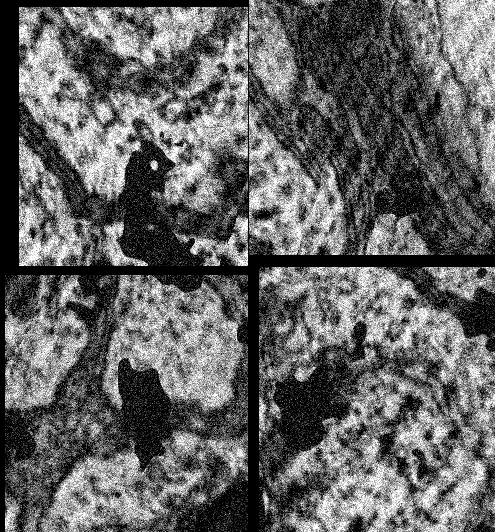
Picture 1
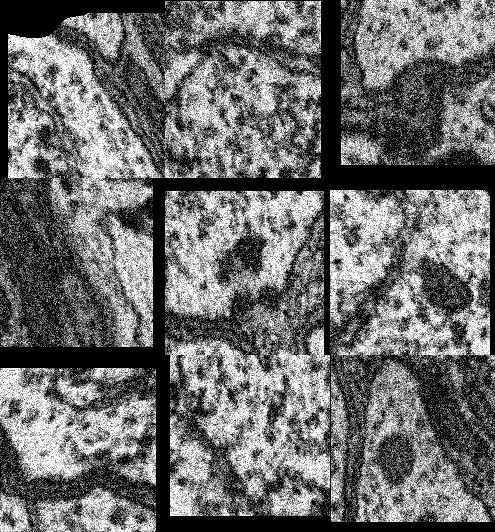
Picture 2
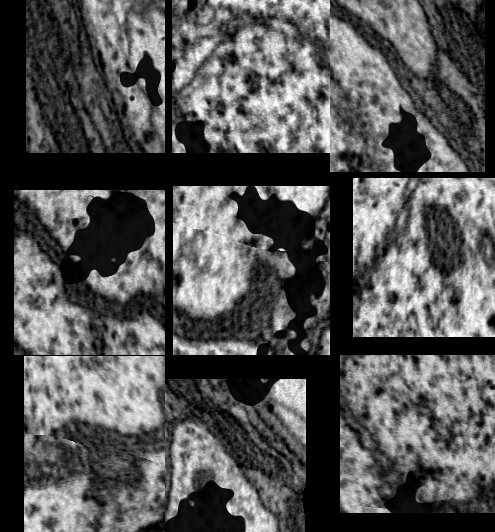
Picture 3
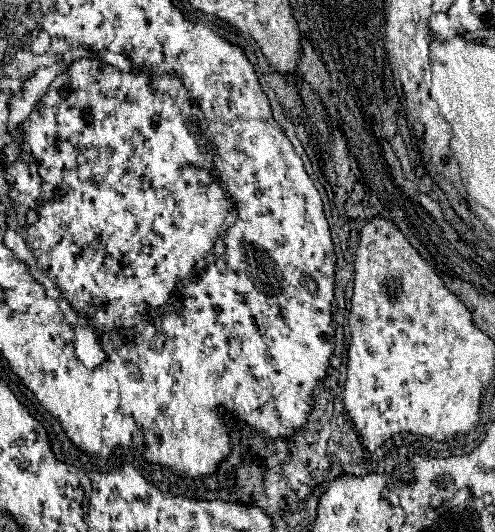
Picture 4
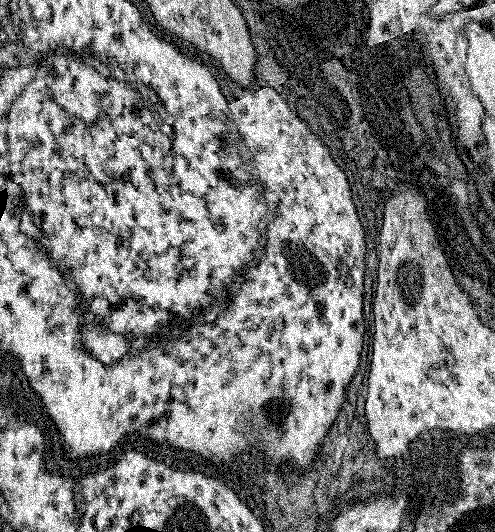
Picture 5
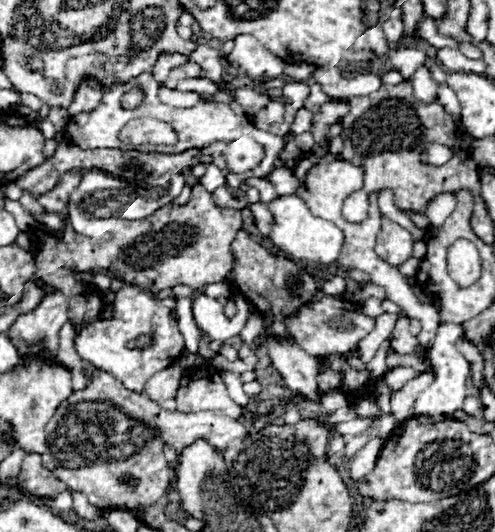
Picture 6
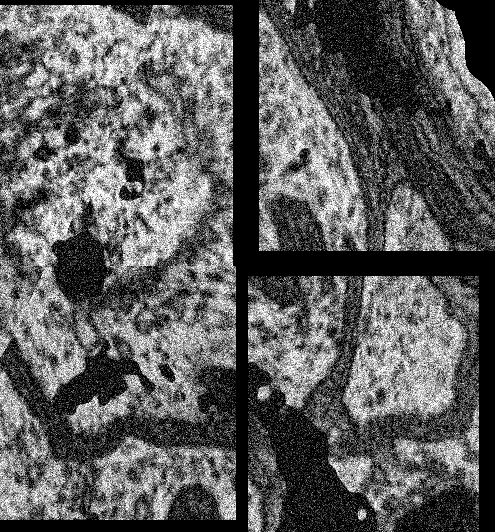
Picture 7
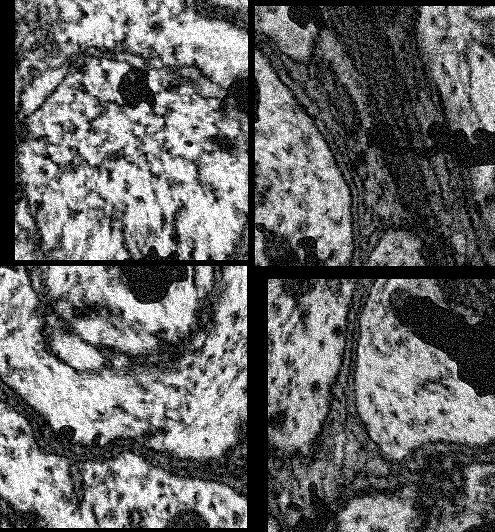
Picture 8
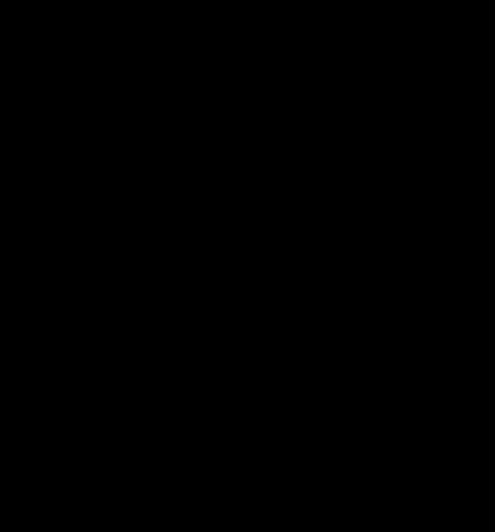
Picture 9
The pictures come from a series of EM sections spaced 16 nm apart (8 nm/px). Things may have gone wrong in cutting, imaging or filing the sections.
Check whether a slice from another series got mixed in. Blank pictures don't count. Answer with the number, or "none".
6

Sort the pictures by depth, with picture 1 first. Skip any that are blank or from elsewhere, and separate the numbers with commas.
1, 7, 4, 3, 8, 5, 2

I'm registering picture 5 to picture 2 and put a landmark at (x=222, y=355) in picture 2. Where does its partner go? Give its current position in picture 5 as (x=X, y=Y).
(x=64, y=181)

